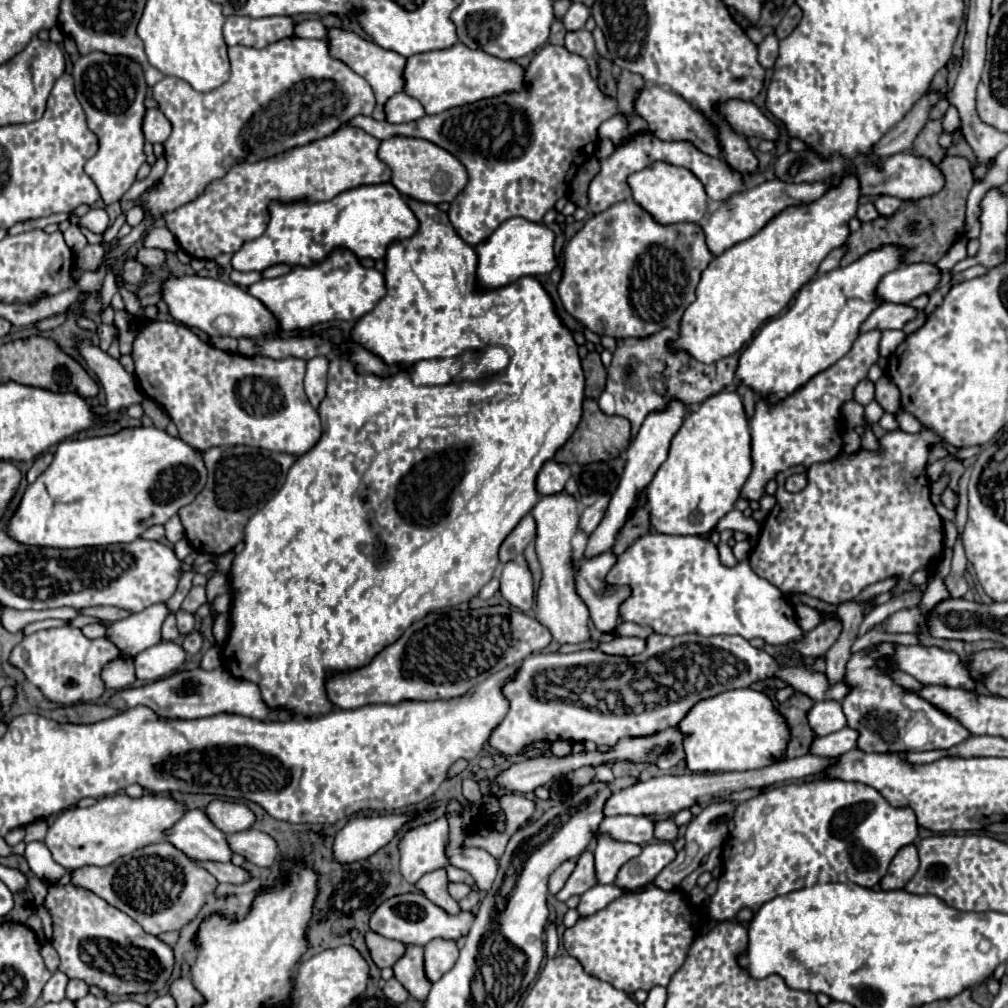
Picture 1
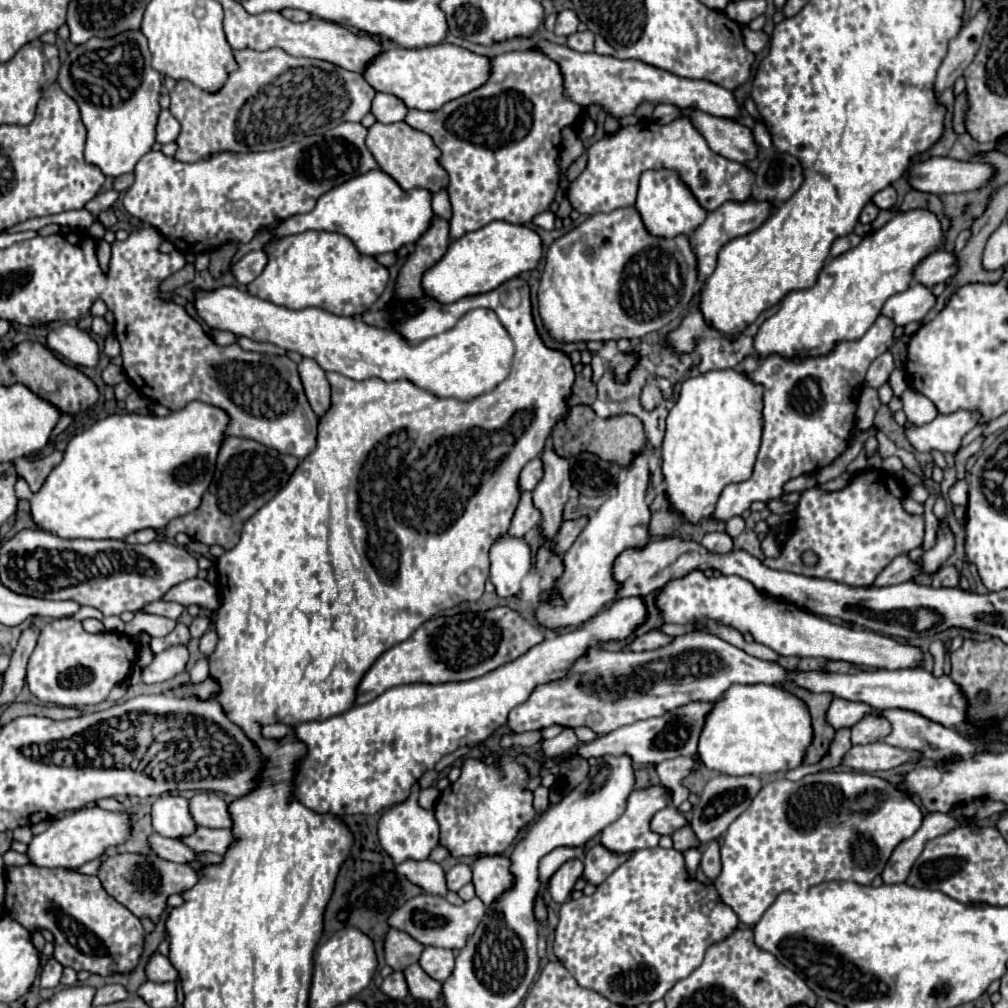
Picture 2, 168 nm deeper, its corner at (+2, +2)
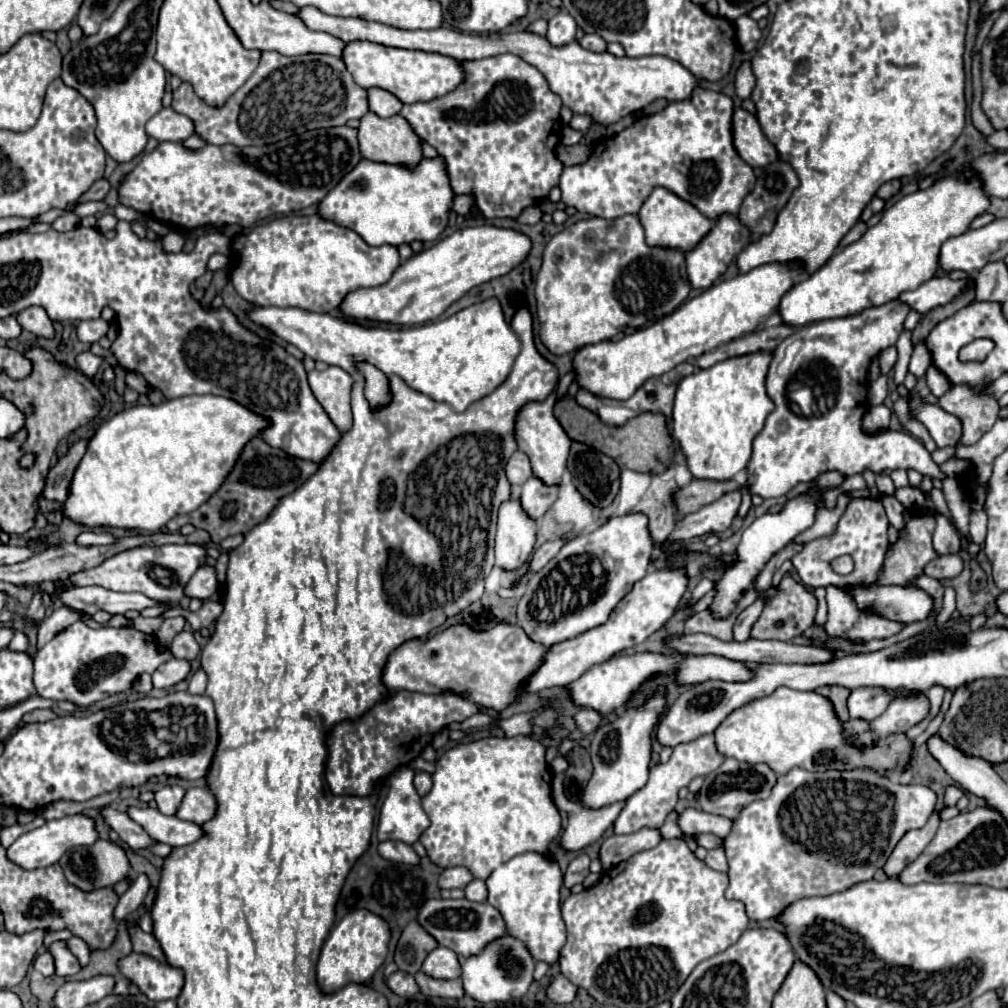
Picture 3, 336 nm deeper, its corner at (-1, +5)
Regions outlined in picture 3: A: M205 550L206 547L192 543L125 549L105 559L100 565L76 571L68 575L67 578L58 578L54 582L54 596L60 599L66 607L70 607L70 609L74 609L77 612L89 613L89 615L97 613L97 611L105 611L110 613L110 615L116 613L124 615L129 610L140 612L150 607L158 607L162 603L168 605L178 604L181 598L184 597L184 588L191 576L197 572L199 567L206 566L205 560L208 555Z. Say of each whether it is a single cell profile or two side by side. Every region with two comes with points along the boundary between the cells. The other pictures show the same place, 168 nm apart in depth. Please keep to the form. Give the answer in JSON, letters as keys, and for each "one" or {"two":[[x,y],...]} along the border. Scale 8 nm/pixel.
{"A":{"two":[[55,588],[64,590],[69,585],[97,585],[117,592],[138,591],[162,602]]}}

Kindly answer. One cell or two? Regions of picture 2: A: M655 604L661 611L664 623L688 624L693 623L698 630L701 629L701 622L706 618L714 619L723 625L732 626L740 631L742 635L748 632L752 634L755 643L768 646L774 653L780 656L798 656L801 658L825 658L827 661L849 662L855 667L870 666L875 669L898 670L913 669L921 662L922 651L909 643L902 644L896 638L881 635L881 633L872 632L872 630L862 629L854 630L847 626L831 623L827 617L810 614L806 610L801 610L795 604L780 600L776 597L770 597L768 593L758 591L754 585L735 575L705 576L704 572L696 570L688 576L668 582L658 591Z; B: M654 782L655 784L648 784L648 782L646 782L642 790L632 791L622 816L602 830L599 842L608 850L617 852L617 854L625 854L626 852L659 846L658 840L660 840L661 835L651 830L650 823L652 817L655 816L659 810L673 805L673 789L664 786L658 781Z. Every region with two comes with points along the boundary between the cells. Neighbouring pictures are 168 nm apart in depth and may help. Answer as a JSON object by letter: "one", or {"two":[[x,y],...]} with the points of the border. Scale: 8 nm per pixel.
{"A":"one","B":"one"}

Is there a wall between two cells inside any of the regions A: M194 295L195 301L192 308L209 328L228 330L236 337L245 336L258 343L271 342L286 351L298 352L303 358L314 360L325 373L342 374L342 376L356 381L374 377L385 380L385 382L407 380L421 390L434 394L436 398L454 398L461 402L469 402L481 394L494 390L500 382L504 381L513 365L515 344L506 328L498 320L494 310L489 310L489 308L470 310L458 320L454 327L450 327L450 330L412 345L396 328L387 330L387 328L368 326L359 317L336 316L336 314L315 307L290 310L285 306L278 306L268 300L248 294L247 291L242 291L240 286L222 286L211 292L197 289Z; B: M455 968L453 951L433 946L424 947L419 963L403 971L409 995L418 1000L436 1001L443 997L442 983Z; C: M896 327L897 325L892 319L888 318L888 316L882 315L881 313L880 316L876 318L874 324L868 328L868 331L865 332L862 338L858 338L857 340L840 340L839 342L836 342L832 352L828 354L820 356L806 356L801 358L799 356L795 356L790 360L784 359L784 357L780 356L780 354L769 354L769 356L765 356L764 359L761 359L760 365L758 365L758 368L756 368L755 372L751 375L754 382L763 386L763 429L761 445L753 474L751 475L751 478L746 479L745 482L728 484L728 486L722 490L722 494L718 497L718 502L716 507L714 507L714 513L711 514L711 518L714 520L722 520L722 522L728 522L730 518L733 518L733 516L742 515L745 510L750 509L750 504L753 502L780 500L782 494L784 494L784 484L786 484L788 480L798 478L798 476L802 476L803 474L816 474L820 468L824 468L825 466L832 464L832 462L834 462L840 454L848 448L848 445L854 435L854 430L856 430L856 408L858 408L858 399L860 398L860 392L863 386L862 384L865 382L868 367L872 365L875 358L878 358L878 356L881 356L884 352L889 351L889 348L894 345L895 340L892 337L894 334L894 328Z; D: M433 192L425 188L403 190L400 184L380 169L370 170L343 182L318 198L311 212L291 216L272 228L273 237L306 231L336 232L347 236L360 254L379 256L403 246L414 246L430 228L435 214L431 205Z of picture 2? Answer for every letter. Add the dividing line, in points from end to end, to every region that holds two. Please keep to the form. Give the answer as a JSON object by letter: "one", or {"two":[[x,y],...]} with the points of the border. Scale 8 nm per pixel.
{"A":"one","B":{"two":[[419,963],[431,977],[441,983]]},"C":"one","D":"one"}

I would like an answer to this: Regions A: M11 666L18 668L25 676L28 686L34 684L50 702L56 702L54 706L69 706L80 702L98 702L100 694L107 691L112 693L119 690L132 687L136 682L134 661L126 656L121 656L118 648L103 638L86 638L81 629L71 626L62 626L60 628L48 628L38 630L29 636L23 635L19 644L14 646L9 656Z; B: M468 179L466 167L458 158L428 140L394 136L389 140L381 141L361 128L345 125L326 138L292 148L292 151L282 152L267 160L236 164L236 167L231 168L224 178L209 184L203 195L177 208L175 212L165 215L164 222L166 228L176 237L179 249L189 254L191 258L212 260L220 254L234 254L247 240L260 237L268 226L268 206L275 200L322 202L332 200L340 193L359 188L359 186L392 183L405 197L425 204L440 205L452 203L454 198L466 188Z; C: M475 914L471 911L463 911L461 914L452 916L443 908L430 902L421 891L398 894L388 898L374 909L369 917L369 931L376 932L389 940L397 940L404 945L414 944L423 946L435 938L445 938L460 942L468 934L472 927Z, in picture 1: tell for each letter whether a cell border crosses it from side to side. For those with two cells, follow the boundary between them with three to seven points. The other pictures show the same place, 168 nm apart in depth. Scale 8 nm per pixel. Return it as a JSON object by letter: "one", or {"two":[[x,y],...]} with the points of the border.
{"A":{"two":[[119,655],[110,659],[99,671],[100,679],[106,691]]},"B":{"two":[[381,141],[377,149],[377,155],[391,171],[391,182]]},"C":"one"}

